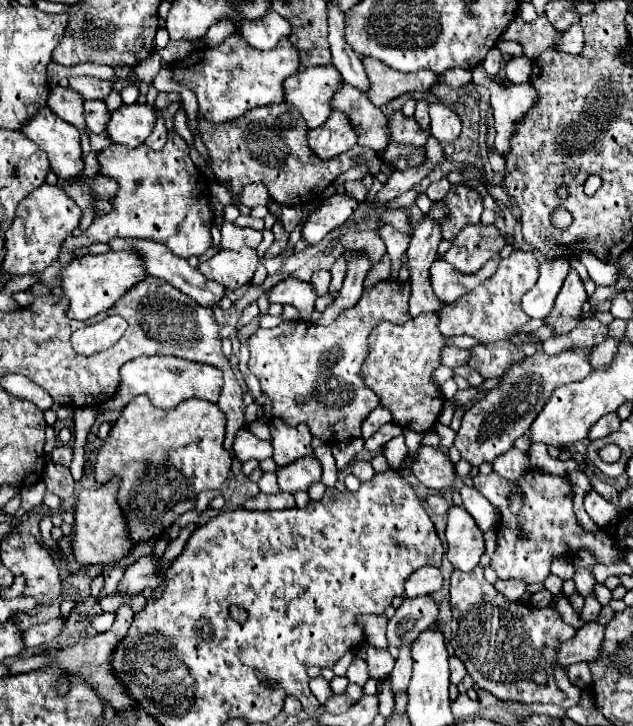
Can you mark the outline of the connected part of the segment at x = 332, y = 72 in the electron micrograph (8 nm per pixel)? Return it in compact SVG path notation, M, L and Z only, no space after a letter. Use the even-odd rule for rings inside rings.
M334 66L304 68L284 80L286 102L294 104L308 122L308 128L322 126L332 114L332 96L342 86L342 76Z

